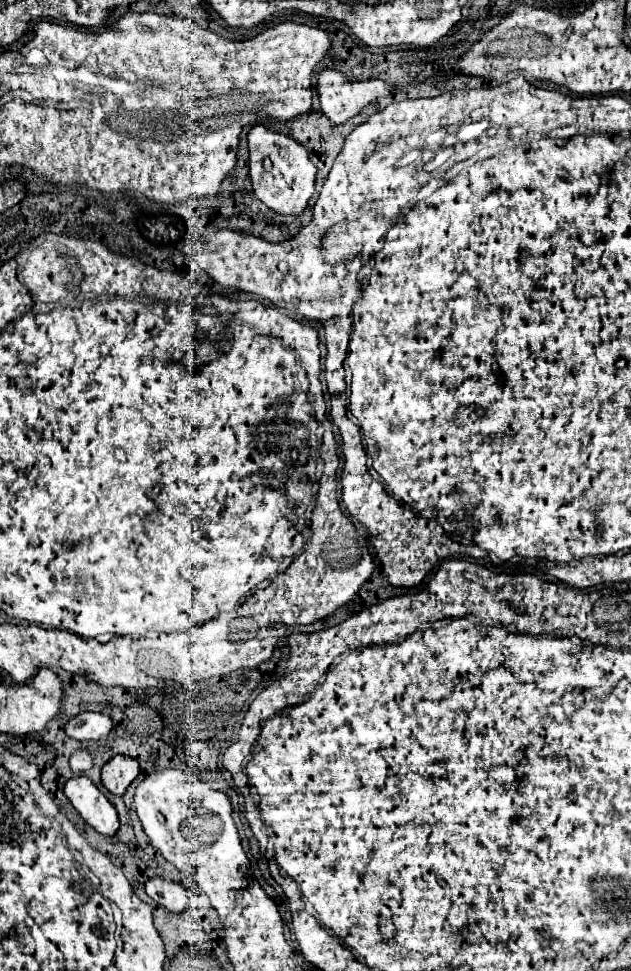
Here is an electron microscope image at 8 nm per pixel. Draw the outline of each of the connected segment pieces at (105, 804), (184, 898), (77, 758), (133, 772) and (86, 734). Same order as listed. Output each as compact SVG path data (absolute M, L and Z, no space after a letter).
M72 776L64 784L64 794L80 816L100 834L114 836L118 830L118 812L110 800L86 776Z
M152 878L146 882L146 894L174 914L184 912L184 908L188 906L188 892L180 882Z
M86 750L74 752L68 762L70 762L70 768L72 768L74 774L84 774L84 772L90 770L92 764L94 764L94 762L92 762L92 756L90 756Z
M114 756L102 768L102 784L112 794L122 796L126 792L126 788L130 786L130 782L138 776L138 772L140 772L140 768L134 758Z
M82 712L74 718L68 720L68 724L64 726L64 732L78 741L100 740L104 736L108 736L108 732L112 730L112 720L106 714L98 714L98 712Z

